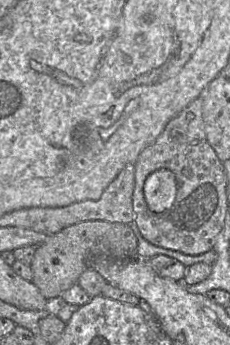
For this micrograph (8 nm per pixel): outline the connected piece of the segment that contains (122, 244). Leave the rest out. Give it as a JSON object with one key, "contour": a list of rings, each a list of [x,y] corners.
{"contour":[[[85,221],[77,223],[49,235],[45,242],[37,246],[34,258],[30,263],[33,279],[32,283],[39,289],[41,294],[51,303],[60,302],[61,294],[77,284],[80,275],[90,268],[91,261],[96,257],[109,257],[116,260],[137,258],[137,238],[130,225],[123,223],[112,223],[107,221]]]}

